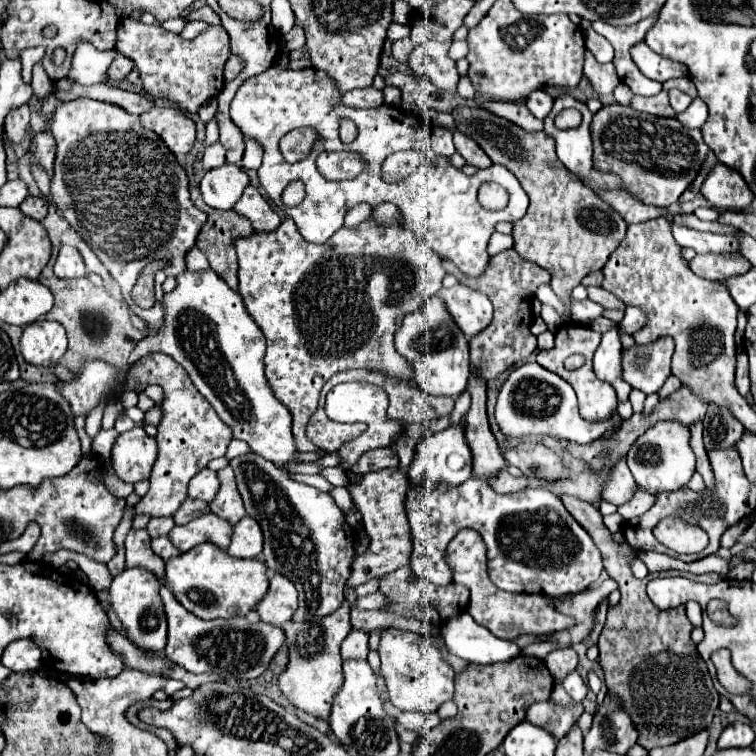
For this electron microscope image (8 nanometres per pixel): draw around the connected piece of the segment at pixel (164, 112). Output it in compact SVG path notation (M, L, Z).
M153 107L139 115L145 129L155 131L171 153L187 155L195 143L195 123L175 107Z

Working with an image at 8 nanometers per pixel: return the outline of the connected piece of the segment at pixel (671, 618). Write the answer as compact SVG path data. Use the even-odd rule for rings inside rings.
M561 495L561 501L579 525L591 533L603 555L605 571L619 583L621 601L609 609L597 647L607 689L623 699L623 709L631 715L639 731L637 743L649 751L707 729L719 707L719 693L713 687L705 661L699 657L697 647L691 641L691 623L685 615L685 607L673 611L655 609L645 593L645 585L659 575L647 575L645 579L633 577L633 549L627 543L613 541L601 513L591 503L571 495Z

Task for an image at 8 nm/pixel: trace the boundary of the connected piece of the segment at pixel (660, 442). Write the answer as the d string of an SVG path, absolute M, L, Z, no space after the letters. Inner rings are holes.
M657 421L629 449L627 465L635 481L653 495L685 487L695 471L695 455L689 447L689 429L679 421Z

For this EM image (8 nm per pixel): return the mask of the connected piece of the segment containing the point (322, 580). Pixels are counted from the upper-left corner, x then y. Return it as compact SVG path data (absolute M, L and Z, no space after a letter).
M255 453L231 459L237 489L245 501L247 515L255 517L263 529L265 565L289 579L299 591L299 609L291 617L295 623L321 619L343 603L343 587L351 575L355 557L353 529L345 521L329 493L293 481L289 471L263 461Z

